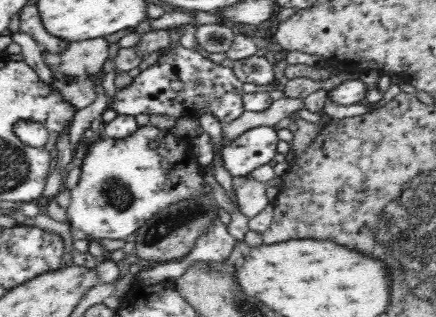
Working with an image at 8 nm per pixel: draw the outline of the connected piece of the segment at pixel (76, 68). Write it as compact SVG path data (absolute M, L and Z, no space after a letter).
M105 38L71 41L60 53L42 50L42 60L53 72L75 78L96 75L108 59L108 41Z

